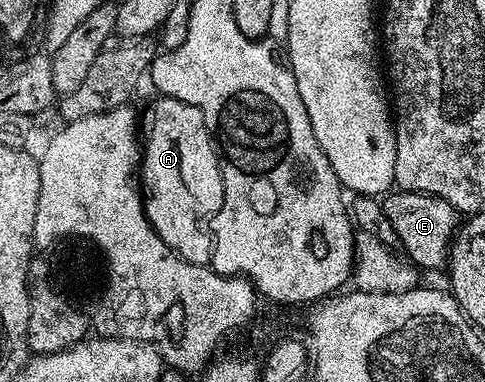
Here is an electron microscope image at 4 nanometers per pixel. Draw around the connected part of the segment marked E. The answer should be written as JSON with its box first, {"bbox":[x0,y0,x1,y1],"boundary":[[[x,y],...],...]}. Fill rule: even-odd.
{"bbox":[382,189,460,270],"boundary":[[[398,189],[385,194],[382,201],[384,215],[388,215],[388,223],[396,230],[396,235],[400,235],[402,244],[401,252],[408,258],[410,264],[417,265],[419,270],[442,269],[448,265],[448,246],[460,225],[460,214],[444,199],[440,199],[431,193],[410,193],[407,189]]]}

